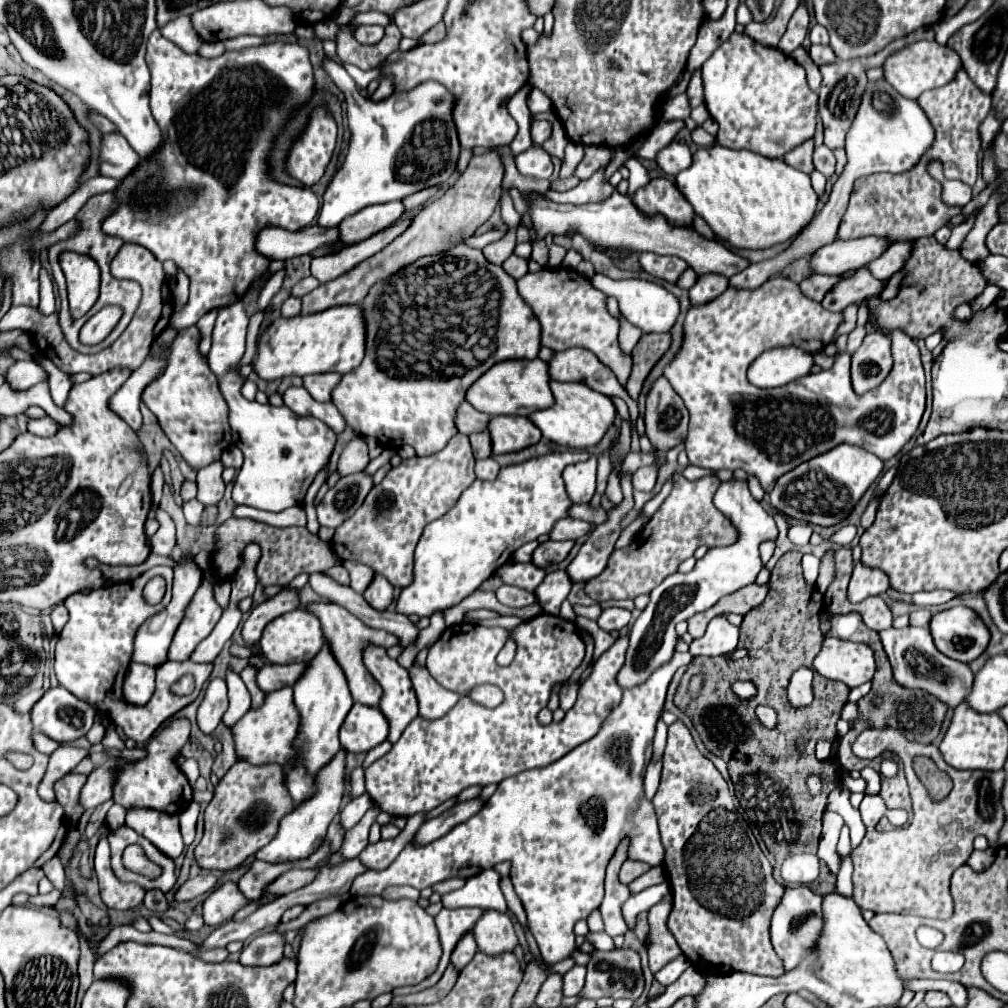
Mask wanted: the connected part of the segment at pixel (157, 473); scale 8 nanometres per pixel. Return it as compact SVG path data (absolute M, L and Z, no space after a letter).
M157 466L156 469L154 469L154 471L152 472L150 483L152 502L154 505L159 504L162 498L163 486L164 486L164 476L161 471L161 467Z

